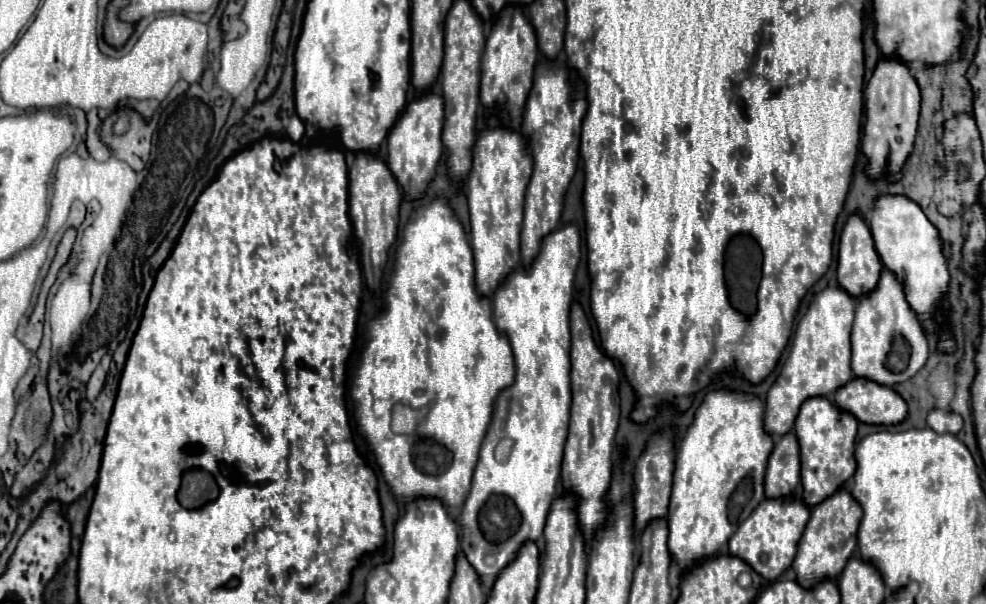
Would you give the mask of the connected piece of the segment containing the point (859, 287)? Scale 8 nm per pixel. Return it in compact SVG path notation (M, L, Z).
M851 216L841 232L841 242L839 242L839 268L837 268L837 280L839 286L853 298L859 298L863 294L869 294L877 288L879 276L881 276L883 264L875 252L871 232L867 224L863 222L861 216Z

